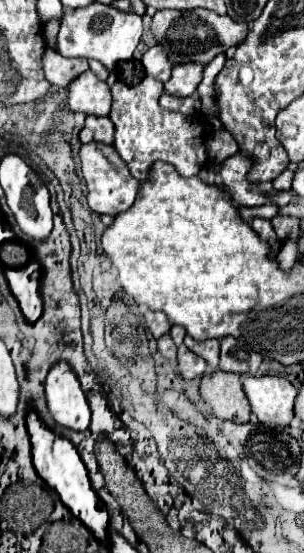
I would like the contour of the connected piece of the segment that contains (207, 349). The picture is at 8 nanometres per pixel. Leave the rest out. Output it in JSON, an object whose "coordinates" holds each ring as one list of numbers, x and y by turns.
{"coordinates":[[185,336,185,346,191,348,197,356,201,356,209,364,209,368,217,368,217,362,219,362,219,340,197,342,191,336]]}

